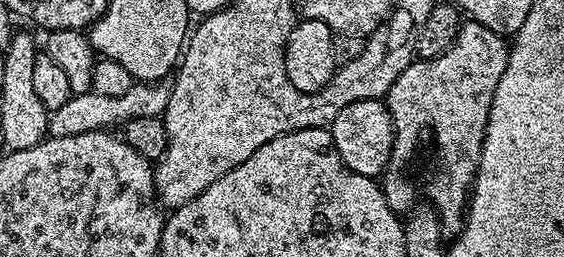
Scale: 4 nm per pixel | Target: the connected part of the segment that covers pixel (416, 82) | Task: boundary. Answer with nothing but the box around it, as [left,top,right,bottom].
[380,20,510,239]

